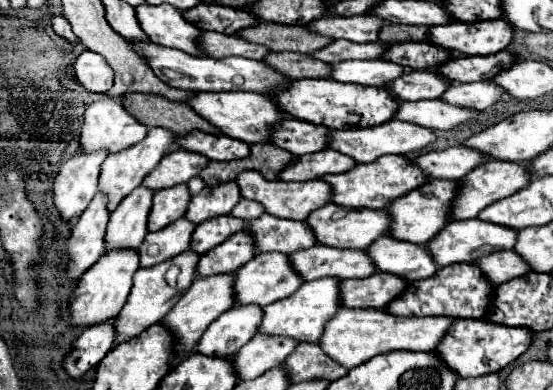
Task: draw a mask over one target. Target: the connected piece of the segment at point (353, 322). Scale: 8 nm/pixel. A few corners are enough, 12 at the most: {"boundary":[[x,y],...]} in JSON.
{"boundary":[[341,307],[319,347],[345,369],[433,351],[453,319]]}

